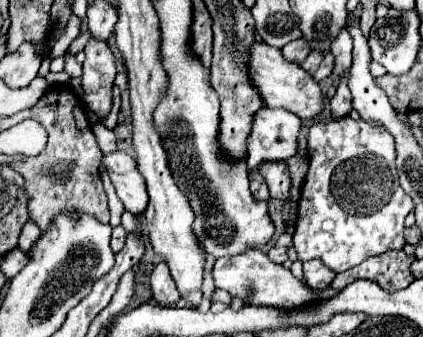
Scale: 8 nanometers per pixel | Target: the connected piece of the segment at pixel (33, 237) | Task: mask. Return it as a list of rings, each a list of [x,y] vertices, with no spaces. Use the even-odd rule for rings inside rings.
[[[31,221],[25,223],[23,231],[21,231],[21,241],[19,241],[19,249],[23,251],[29,251],[33,247],[33,243],[37,241],[37,237],[41,235],[41,231],[37,229],[37,225],[33,225]]]

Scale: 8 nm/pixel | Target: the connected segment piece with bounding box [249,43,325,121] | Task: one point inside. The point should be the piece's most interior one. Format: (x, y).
(282, 83)

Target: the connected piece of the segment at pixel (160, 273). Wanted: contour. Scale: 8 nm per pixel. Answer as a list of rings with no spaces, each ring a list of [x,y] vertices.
[[[163,261],[155,265],[151,273],[151,291],[153,291],[153,299],[163,307],[171,307],[179,301],[177,287],[173,285],[173,279],[169,277],[169,267]]]

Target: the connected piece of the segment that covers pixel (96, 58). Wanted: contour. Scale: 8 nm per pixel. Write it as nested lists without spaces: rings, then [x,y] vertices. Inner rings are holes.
[[[89,37],[83,61],[83,101],[97,115],[107,115],[111,109],[111,89],[115,81],[115,59],[107,41]]]

